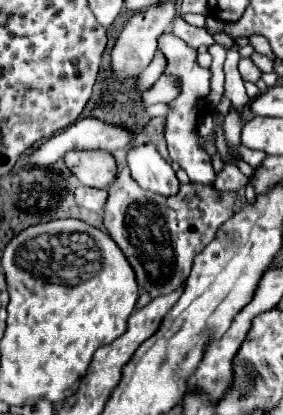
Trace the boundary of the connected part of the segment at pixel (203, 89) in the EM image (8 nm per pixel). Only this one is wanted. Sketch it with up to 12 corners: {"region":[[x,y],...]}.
{"region":[[166,32],[158,40],[182,94],[166,114],[166,142],[192,182],[214,184],[210,156],[198,148],[198,118],[210,70],[196,50]]}

